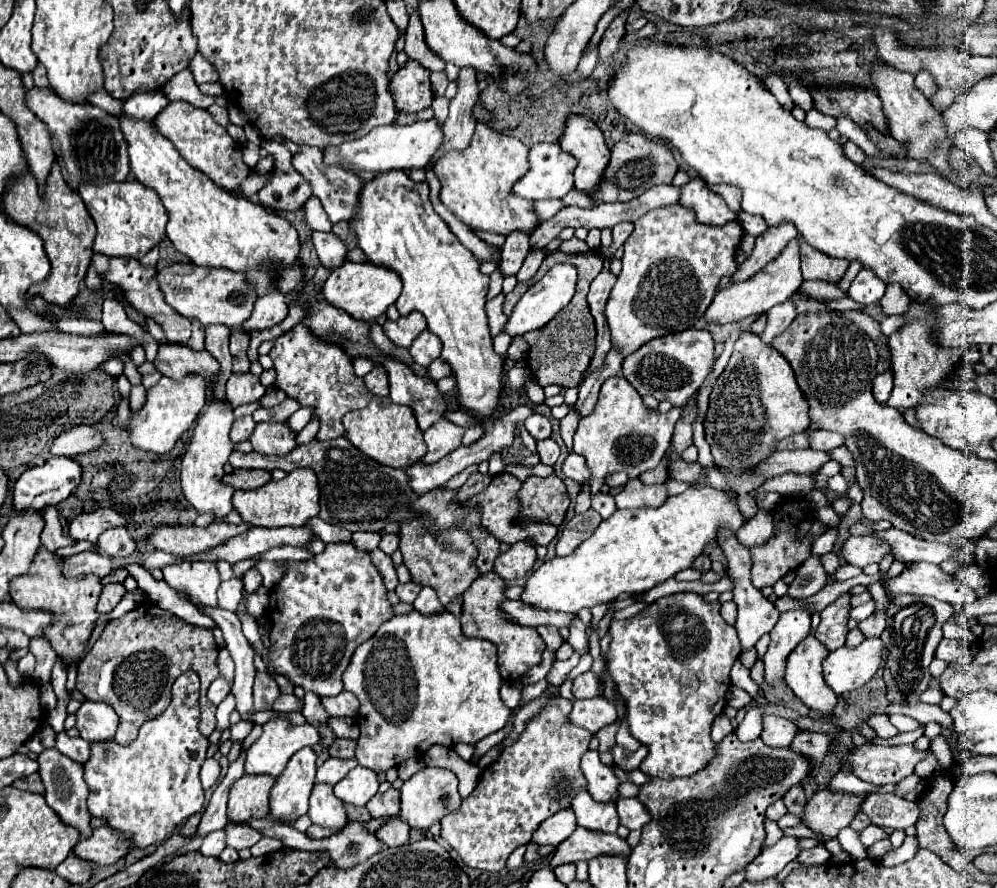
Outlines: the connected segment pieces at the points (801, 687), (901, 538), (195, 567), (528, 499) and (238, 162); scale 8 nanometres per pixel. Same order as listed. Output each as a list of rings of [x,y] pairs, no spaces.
[[[809,634],[801,640],[801,646],[789,654],[785,662],[785,682],[787,686],[799,696],[811,710],[831,714],[833,706],[837,704],[837,696],[827,688],[821,674],[821,662],[829,654],[829,650]]]
[[[889,528],[889,530],[873,532],[873,536],[879,536],[889,548],[893,558],[911,564],[911,562],[933,562],[933,564],[941,564],[943,560],[947,560],[953,550],[951,546],[945,544],[937,544],[937,542],[927,542],[921,538],[913,538],[911,534],[905,534],[897,528]]]
[[[177,562],[163,568],[165,582],[171,588],[185,590],[199,606],[217,606],[217,588],[221,584],[213,562]]]
[[[555,474],[547,478],[529,476],[519,490],[521,518],[527,522],[551,522],[561,526],[569,508],[565,484]]]
[[[169,102],[153,120],[153,126],[179,150],[179,154],[197,170],[205,172],[213,182],[229,192],[239,188],[239,182],[247,176],[249,166],[241,158],[241,146],[219,126],[207,110],[195,108],[189,102]]]

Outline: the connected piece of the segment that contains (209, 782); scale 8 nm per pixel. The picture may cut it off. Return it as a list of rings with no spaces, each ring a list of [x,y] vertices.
[[[207,758],[207,760],[203,762],[203,768],[201,768],[203,788],[209,790],[213,784],[217,784],[219,776],[221,776],[221,766],[219,766],[219,762],[217,762],[215,758]]]

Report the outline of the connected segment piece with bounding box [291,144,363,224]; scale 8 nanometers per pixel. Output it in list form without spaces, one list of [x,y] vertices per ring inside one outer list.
[[[301,144],[299,146],[299,152],[293,154],[293,168],[311,184],[313,188],[313,194],[321,200],[329,220],[335,224],[335,222],[341,222],[341,220],[351,220],[353,216],[353,210],[355,210],[355,204],[357,204],[357,196],[359,196],[359,190],[361,190],[361,178],[355,176],[355,174],[349,174],[345,170],[339,170],[339,168],[325,168],[323,162],[321,162],[321,150],[317,150],[315,146],[305,146]]]

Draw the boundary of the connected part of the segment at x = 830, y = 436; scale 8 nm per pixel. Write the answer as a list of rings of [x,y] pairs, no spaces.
[[[807,428],[805,430],[805,434],[809,436],[809,448],[813,448],[813,450],[833,450],[833,448],[837,448],[837,446],[841,446],[845,440],[843,440],[843,436],[841,434],[837,434],[837,432],[825,432],[825,430],[821,430],[821,428]]]

